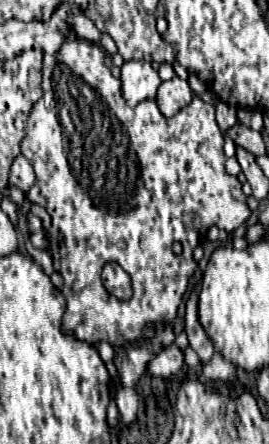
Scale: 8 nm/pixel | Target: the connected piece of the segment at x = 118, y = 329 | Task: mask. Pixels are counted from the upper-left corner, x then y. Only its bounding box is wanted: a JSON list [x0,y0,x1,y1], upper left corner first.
[21,37,251,347]

